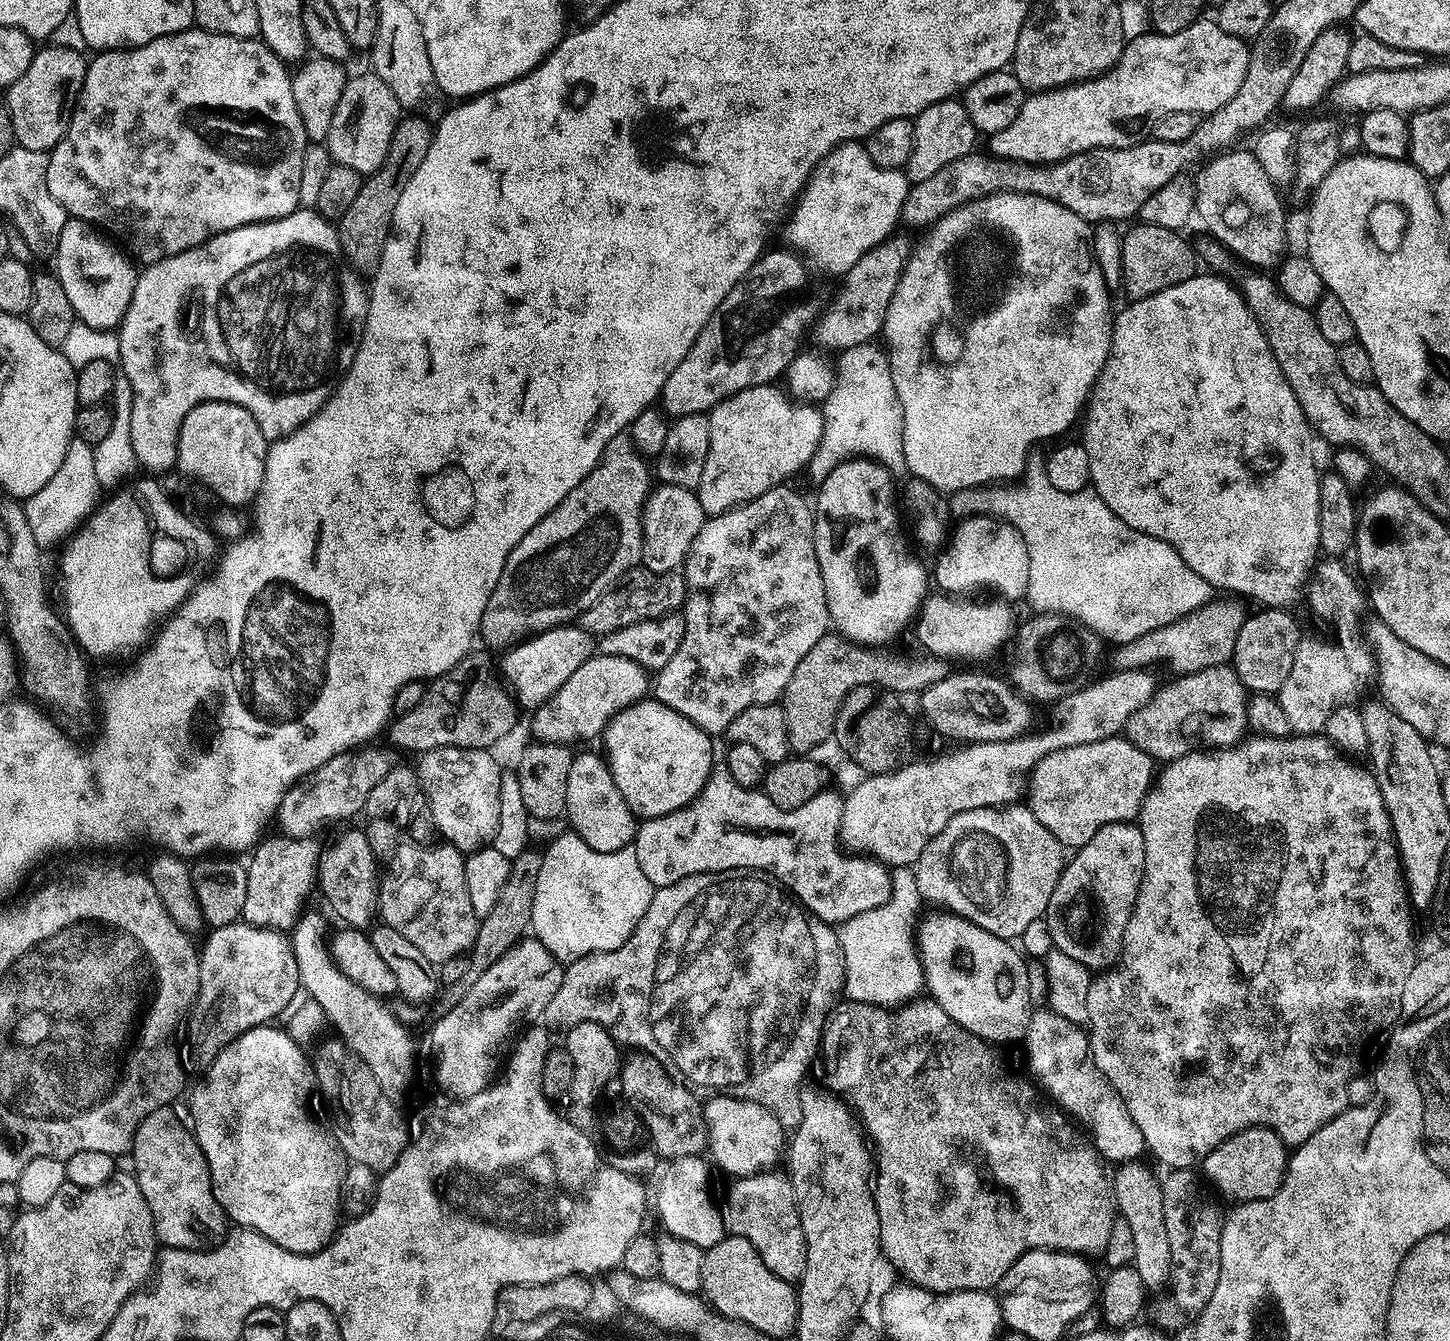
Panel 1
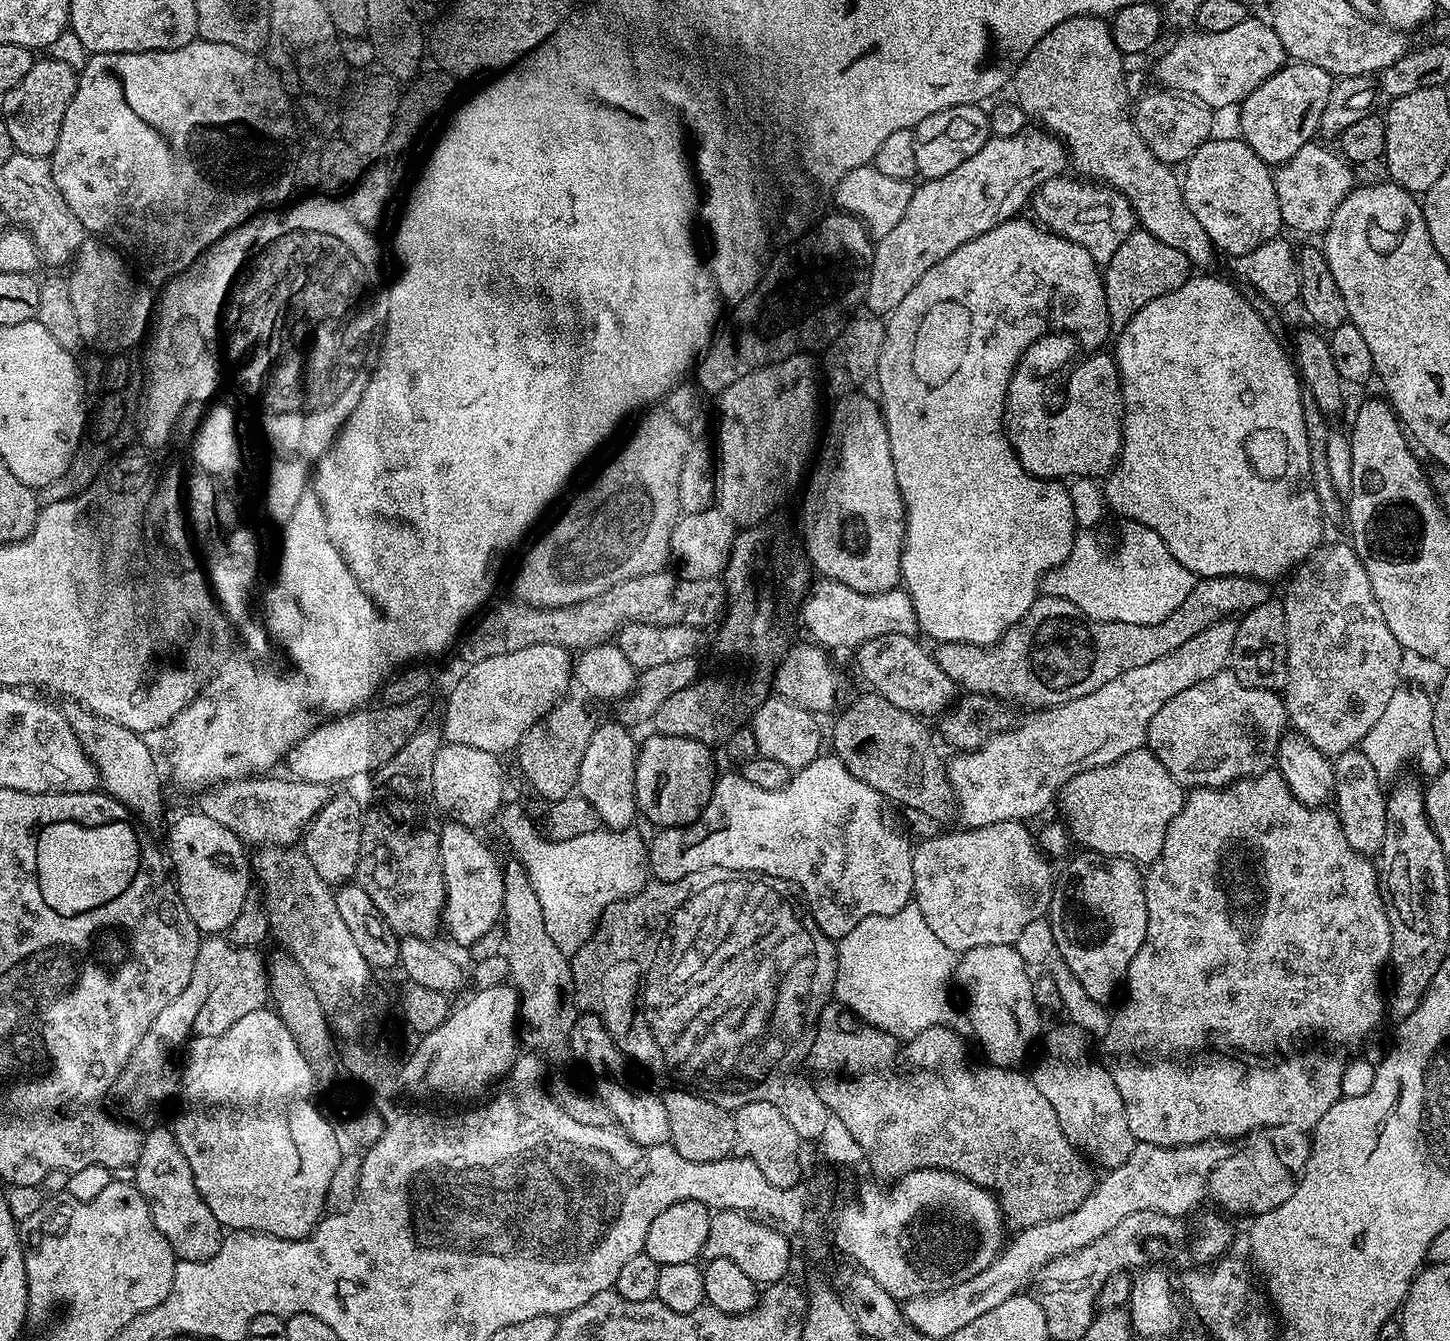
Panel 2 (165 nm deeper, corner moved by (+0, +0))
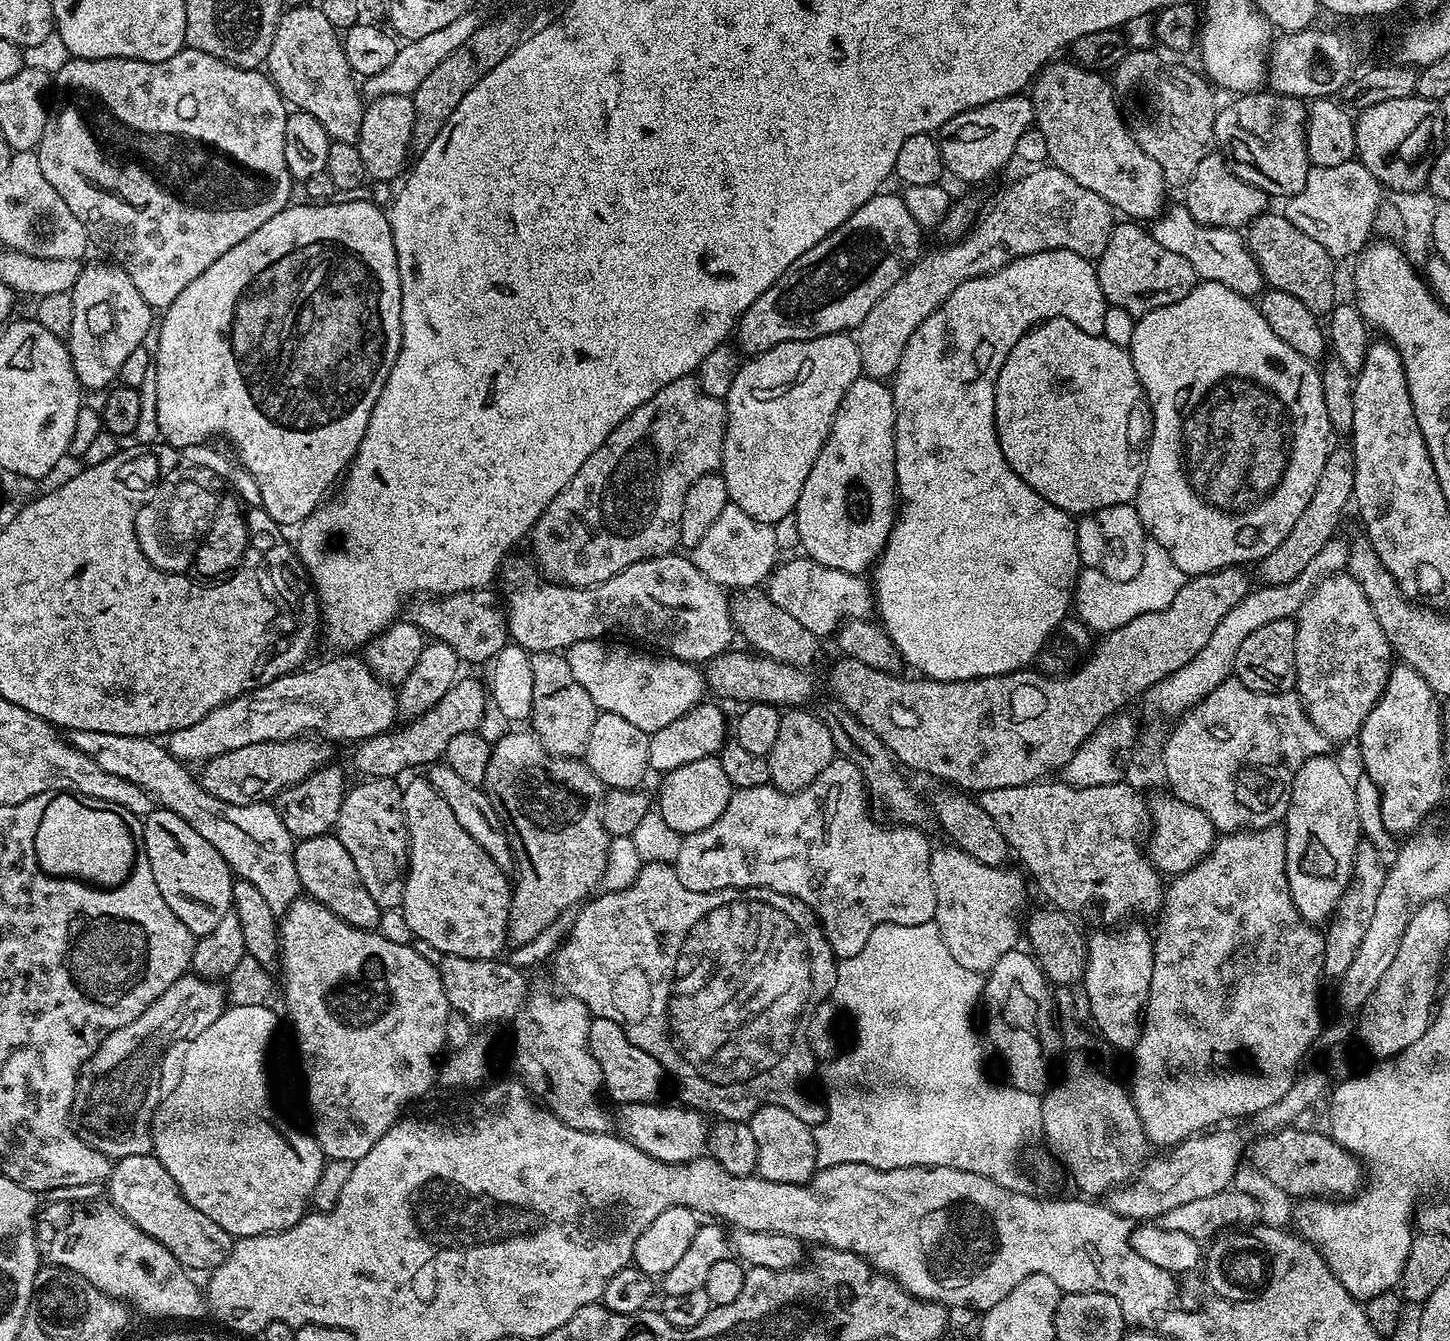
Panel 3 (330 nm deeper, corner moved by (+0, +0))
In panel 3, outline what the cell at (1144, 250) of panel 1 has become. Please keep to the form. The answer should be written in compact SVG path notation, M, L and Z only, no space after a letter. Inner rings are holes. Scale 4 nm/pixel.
M1136 222L1124 223L1128 224L1113 223L1106 250L1102 250L1095 261L1098 286L1102 286L1102 294L1109 305L1120 307L1139 318L1186 298L1198 283L1194 266L1190 266L1182 254L1166 250L1166 246L1155 240L1147 227Z

